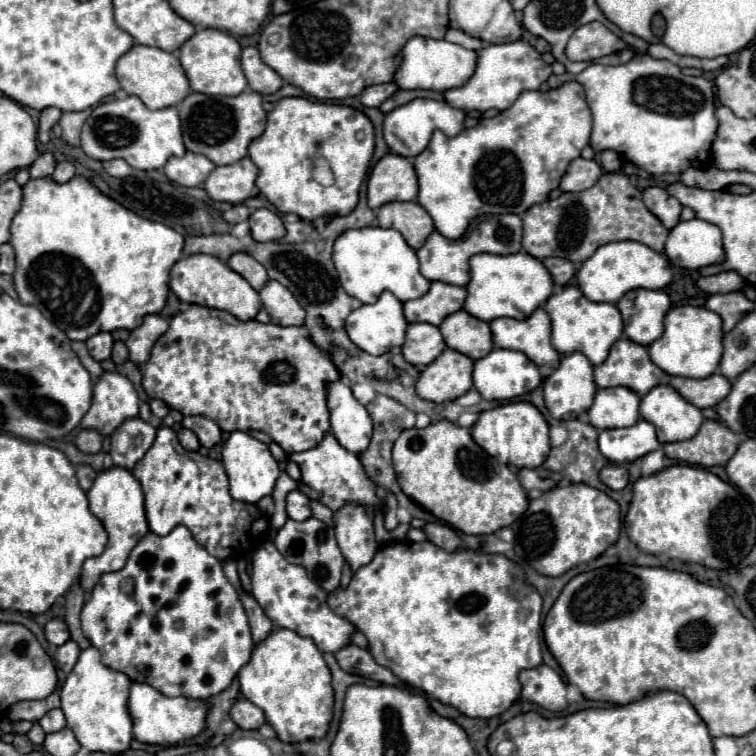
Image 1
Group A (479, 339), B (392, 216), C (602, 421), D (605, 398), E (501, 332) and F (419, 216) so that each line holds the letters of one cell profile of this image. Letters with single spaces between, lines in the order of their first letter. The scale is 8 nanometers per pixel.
A
B F
C D
E

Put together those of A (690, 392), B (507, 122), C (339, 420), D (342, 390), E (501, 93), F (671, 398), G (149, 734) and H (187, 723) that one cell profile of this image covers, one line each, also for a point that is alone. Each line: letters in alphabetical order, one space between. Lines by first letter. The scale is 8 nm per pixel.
A
B
C D
E
F
G H

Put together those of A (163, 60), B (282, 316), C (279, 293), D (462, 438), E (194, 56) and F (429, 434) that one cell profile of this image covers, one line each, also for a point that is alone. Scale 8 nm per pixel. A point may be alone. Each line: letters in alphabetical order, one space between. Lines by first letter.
A
B C
D F
E

